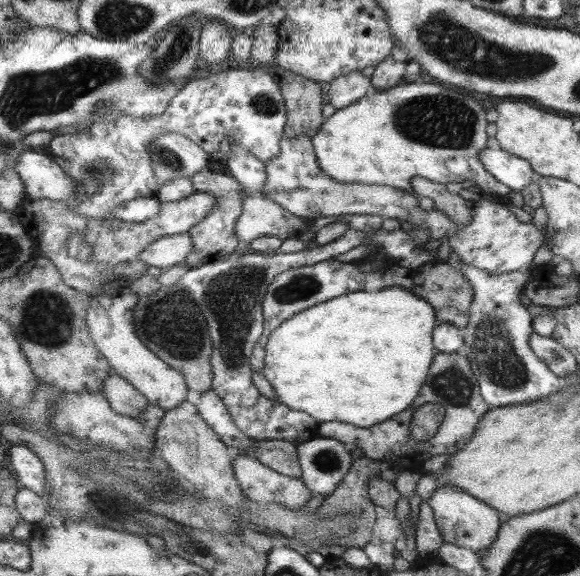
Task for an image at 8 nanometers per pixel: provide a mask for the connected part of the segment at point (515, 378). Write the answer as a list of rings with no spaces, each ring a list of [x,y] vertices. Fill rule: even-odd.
[[[464,262],[461,266],[459,272],[467,278],[474,293],[468,323],[460,329],[464,340],[462,352],[479,381],[484,401],[491,408],[527,404],[563,390],[564,377],[553,373],[527,341],[536,318],[525,306],[525,300],[521,300],[525,284],[530,280],[530,269],[492,274]]]

